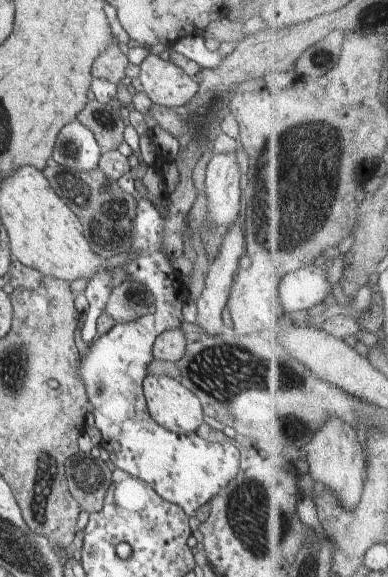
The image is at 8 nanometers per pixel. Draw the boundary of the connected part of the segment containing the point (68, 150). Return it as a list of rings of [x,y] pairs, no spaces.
[[[74,119],[60,130],[52,158],[68,170],[98,168],[102,152],[94,134]]]

